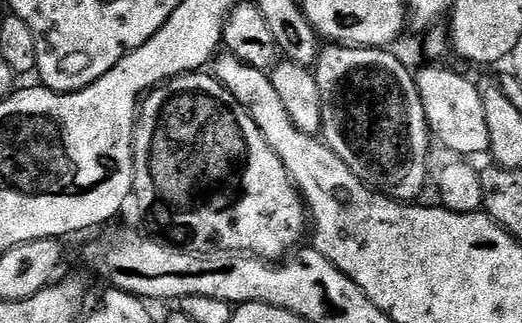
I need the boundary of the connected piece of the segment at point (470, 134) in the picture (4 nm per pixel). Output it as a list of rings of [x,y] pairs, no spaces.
[[[426,66],[417,69],[418,93],[424,106],[426,121],[433,139],[438,140],[458,158],[474,158],[489,153],[488,122],[484,118],[484,102],[480,98],[477,83],[446,66]]]

